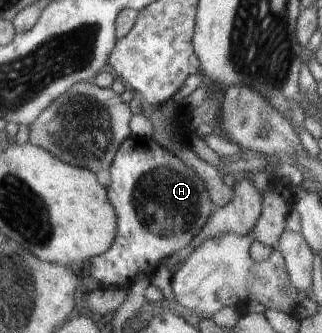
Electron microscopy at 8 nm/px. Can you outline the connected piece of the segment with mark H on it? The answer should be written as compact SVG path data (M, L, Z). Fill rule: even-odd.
M128 137L117 150L109 168L110 184L106 196L116 217L114 242L106 253L90 260L91 280L101 289L131 289L140 277L151 280L157 268L173 254L179 253L201 232L215 207L205 182L186 166L169 148L150 137Z

